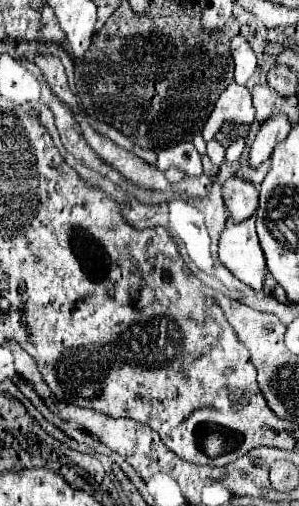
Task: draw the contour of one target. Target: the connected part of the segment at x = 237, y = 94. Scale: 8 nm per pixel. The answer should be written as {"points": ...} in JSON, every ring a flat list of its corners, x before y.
{"points":[[230,83,220,93,216,107,210,113,210,119,204,125,202,137,204,141,210,141,210,137,216,137,216,133,222,129,224,123,252,123,252,121,254,121,254,105,250,91,246,87]]}

